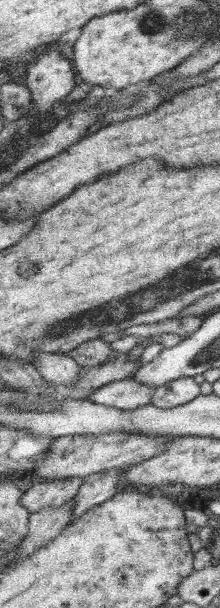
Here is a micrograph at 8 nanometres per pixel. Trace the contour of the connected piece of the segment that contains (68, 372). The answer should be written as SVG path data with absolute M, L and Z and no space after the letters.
M32 352L31 364L54 386L73 386L79 382L81 366L68 355Z

